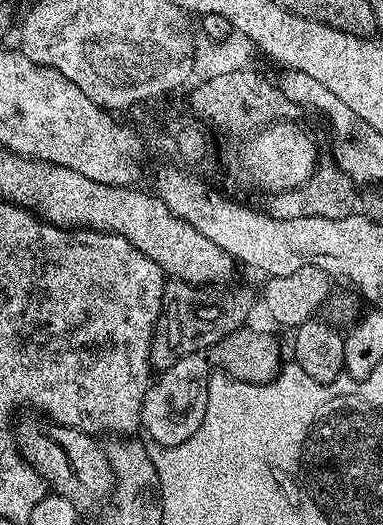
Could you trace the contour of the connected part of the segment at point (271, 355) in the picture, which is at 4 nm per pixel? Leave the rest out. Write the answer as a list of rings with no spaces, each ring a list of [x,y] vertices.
[[[244,326],[229,333],[208,353],[196,352],[194,354],[180,355],[175,362],[147,387],[143,397],[139,423],[143,432],[147,432],[158,447],[167,449],[180,446],[196,434],[197,428],[203,422],[204,412],[200,408],[204,395],[204,387],[200,385],[209,374],[207,370],[207,357],[214,362],[215,367],[230,375],[241,379],[242,382],[251,382],[262,385],[270,381],[278,373],[278,365],[273,362],[279,358],[279,352],[274,340],[259,330]]]

